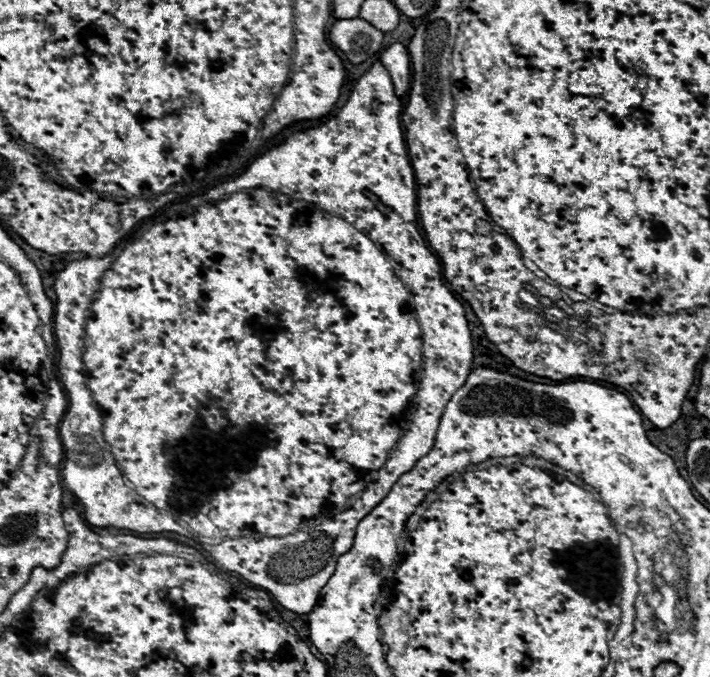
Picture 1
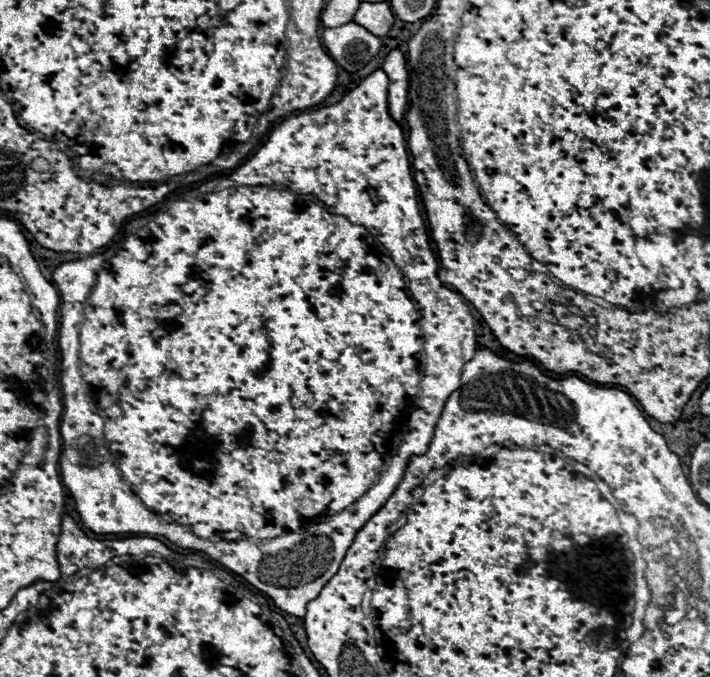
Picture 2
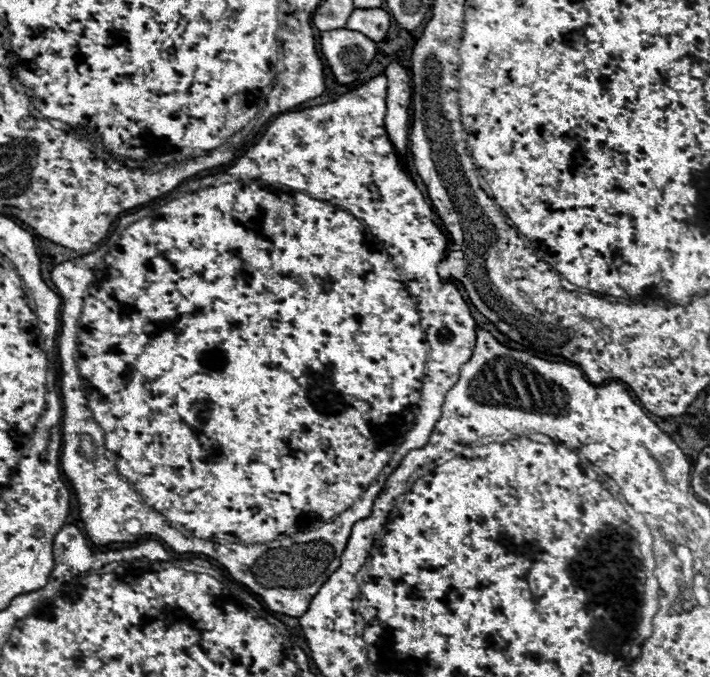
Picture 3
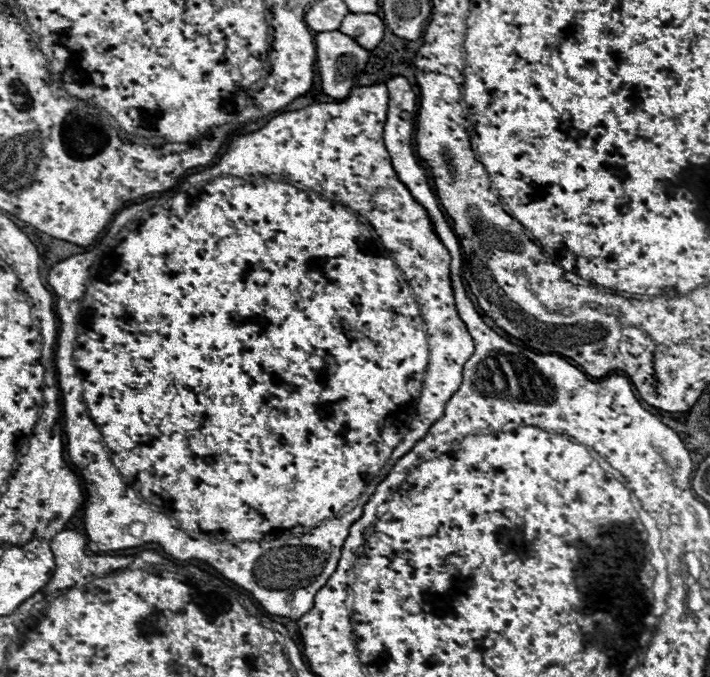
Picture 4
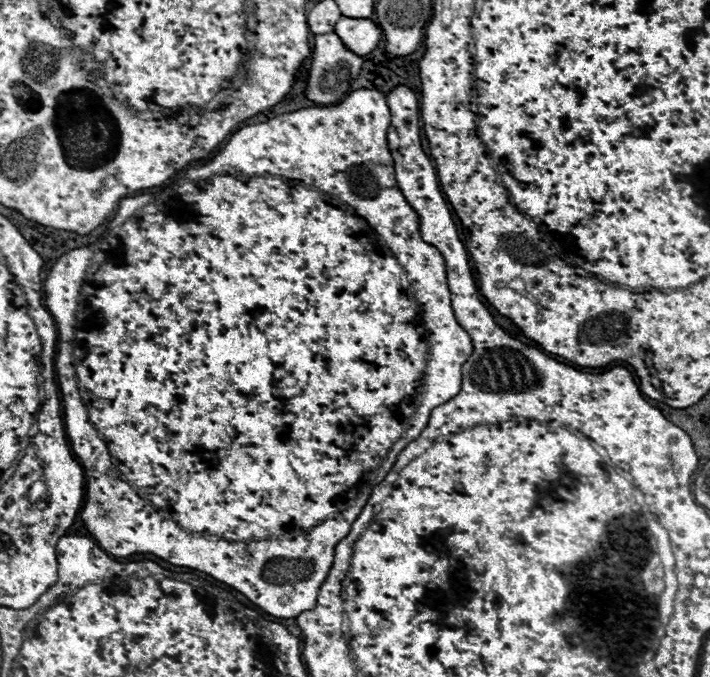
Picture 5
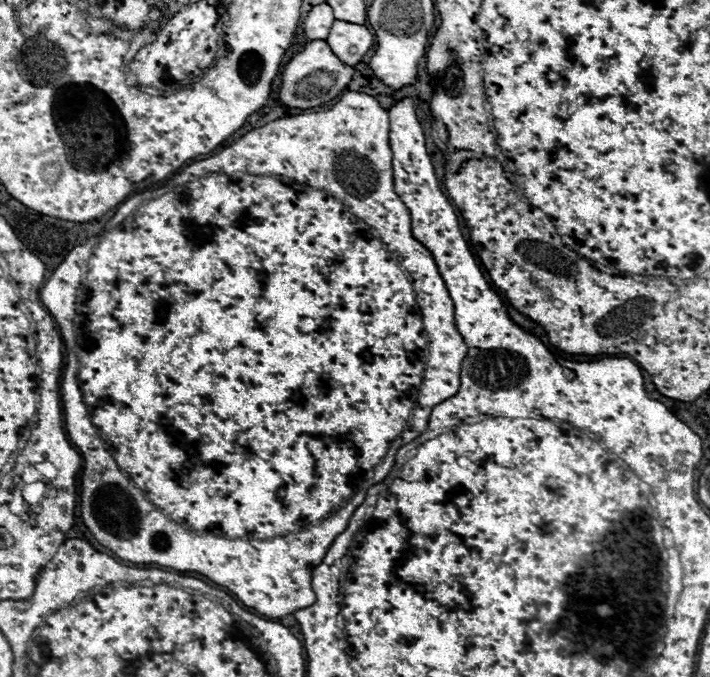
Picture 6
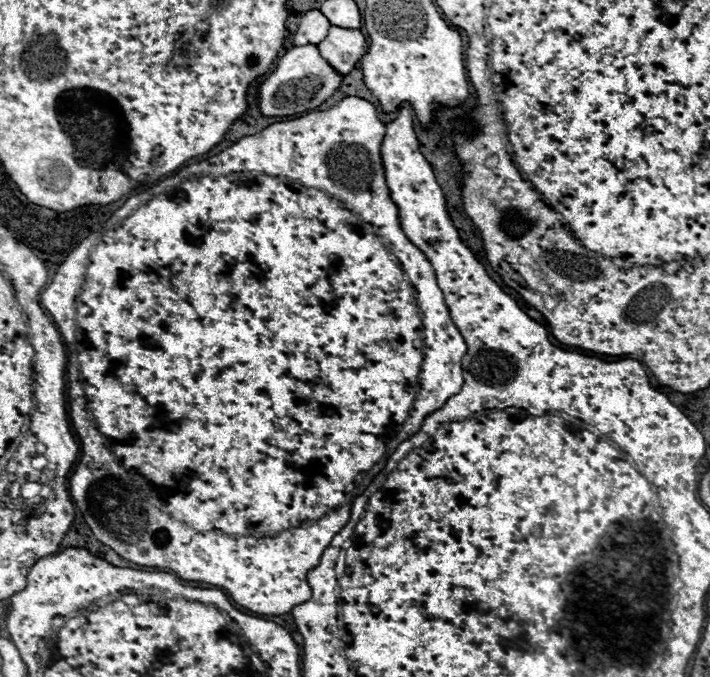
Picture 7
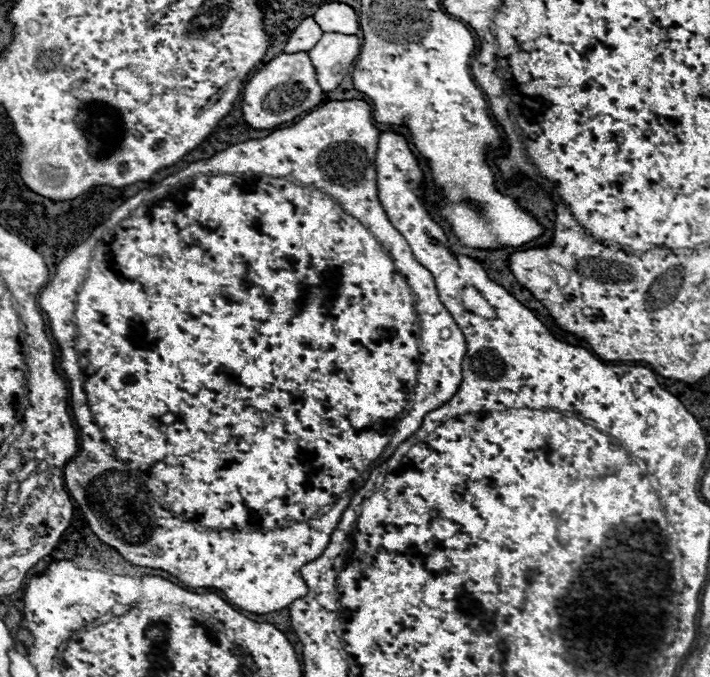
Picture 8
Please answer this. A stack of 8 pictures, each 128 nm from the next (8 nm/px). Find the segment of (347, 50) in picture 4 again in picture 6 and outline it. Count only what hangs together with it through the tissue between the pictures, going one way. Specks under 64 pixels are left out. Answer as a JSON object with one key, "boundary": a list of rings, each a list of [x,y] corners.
{"boundary":[[[326,40],[310,42],[302,52],[294,54],[282,68],[282,84],[276,102],[286,108],[314,108],[328,100],[334,100],[352,80],[354,68],[342,64],[330,50]]]}

